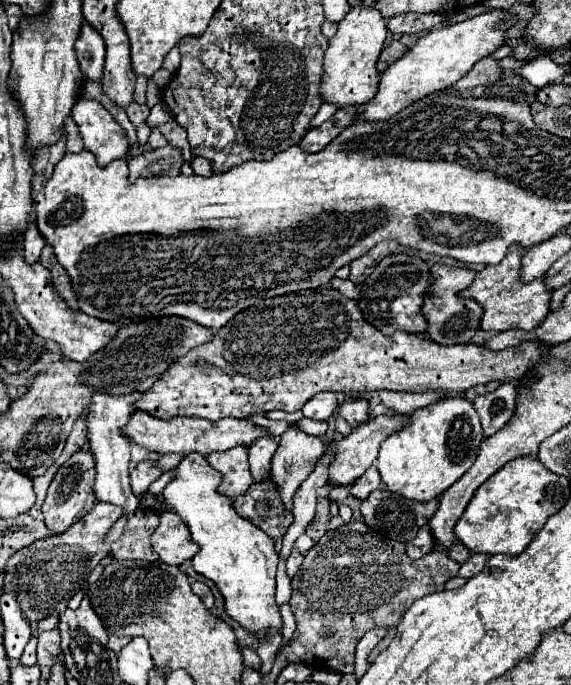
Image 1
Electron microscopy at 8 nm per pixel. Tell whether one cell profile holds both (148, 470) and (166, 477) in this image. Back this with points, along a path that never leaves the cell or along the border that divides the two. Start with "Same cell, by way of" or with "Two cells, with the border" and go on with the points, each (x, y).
Two cells, with the border (147, 491), (149, 486), (151, 486), (153, 482), (159, 479), (160, 476), (164, 473), (164, 471)

